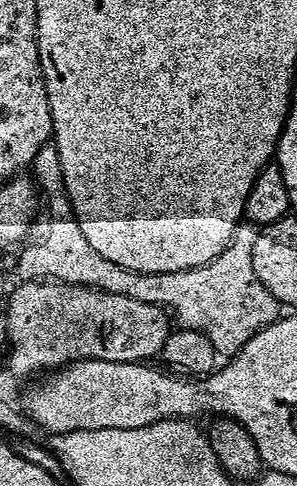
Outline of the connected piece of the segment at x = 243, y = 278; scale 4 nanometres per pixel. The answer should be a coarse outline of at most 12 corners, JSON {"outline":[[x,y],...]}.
{"outline":[[53,144],[32,163],[40,198],[18,254],[53,280],[156,304],[226,360],[277,320],[240,224],[203,266],[141,274],[80,230]]}

